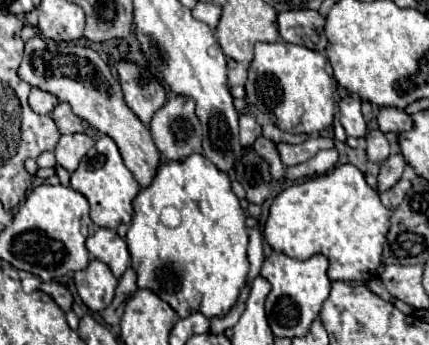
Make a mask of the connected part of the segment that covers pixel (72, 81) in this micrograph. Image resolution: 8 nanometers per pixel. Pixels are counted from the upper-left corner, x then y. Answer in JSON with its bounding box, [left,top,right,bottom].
[19,37,163,189]

